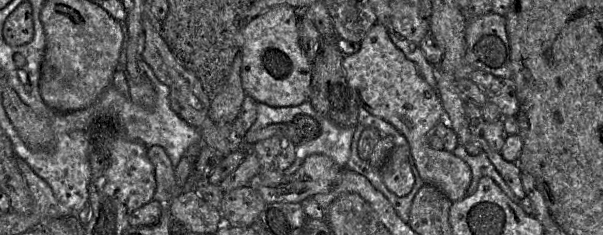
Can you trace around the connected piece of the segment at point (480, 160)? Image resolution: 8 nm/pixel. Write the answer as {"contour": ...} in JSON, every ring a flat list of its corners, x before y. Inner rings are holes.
{"contour":[[458,144,452,153,466,162,472,172,471,183,466,191,466,197,469,197,476,192,481,178,489,177,514,203,520,205,521,199,515,195,515,193,504,181,500,173,489,160,486,152,482,151,479,155,472,156,466,151,465,147]]}

